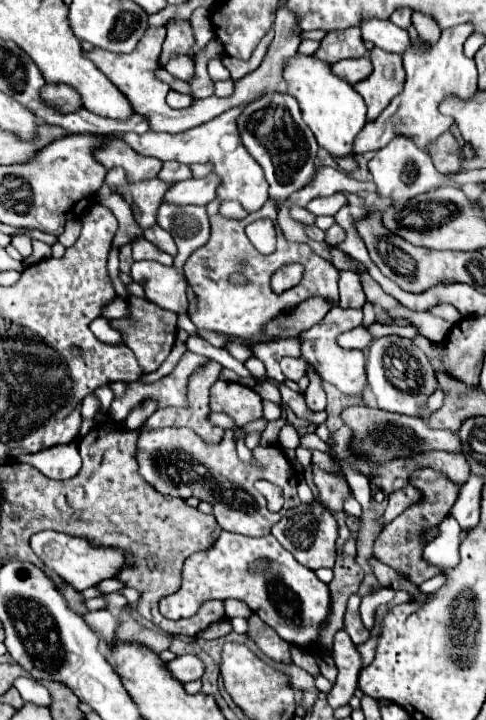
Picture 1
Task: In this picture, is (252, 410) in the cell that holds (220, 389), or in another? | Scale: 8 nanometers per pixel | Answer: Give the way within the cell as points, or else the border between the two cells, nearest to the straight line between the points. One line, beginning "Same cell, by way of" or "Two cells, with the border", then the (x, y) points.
Same cell, by way of (237, 397)

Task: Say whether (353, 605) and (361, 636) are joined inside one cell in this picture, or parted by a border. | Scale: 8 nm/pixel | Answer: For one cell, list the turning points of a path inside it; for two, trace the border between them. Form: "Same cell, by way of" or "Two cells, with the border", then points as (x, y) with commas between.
Same cell, by way of (351, 623)

